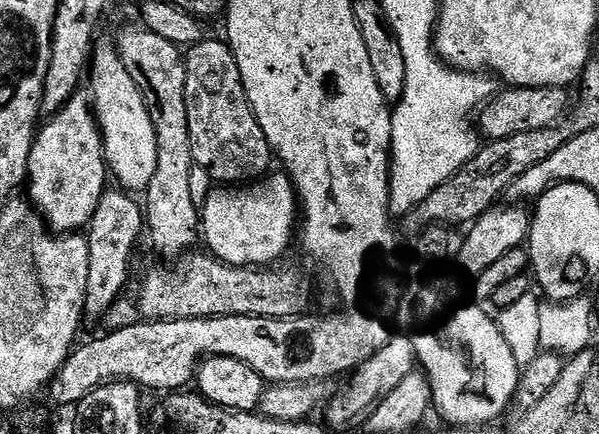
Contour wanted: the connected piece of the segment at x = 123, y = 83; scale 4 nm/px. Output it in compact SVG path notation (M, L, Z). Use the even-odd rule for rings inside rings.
M112 45L96 51L91 59L91 78L93 74L93 94L91 105L97 115L97 125L101 128L101 140L105 143L105 160L110 175L118 178L120 189L126 192L144 192L151 184L151 176L155 176L155 160L157 145L155 144L155 124L151 124L151 116L135 80L131 80L131 72L123 68L123 60L115 57Z

